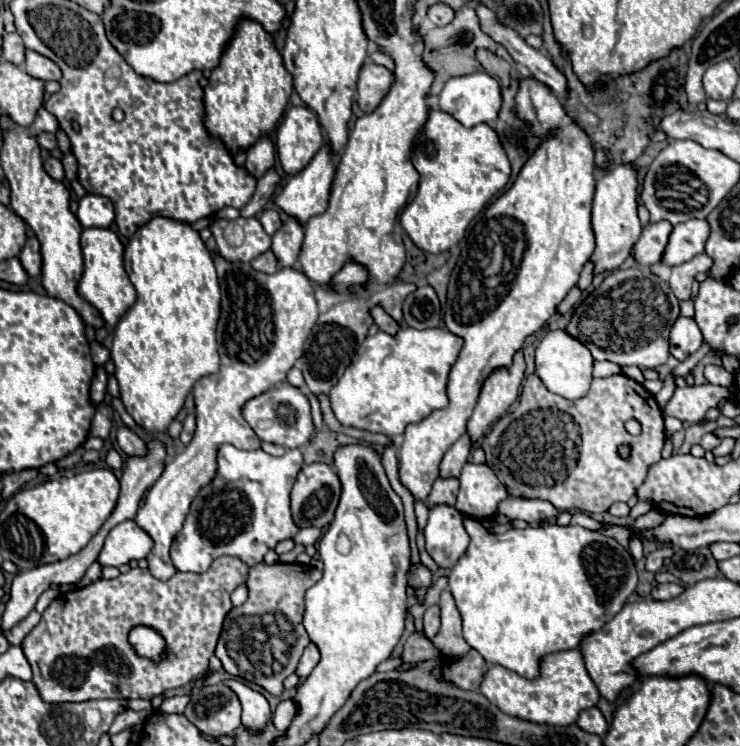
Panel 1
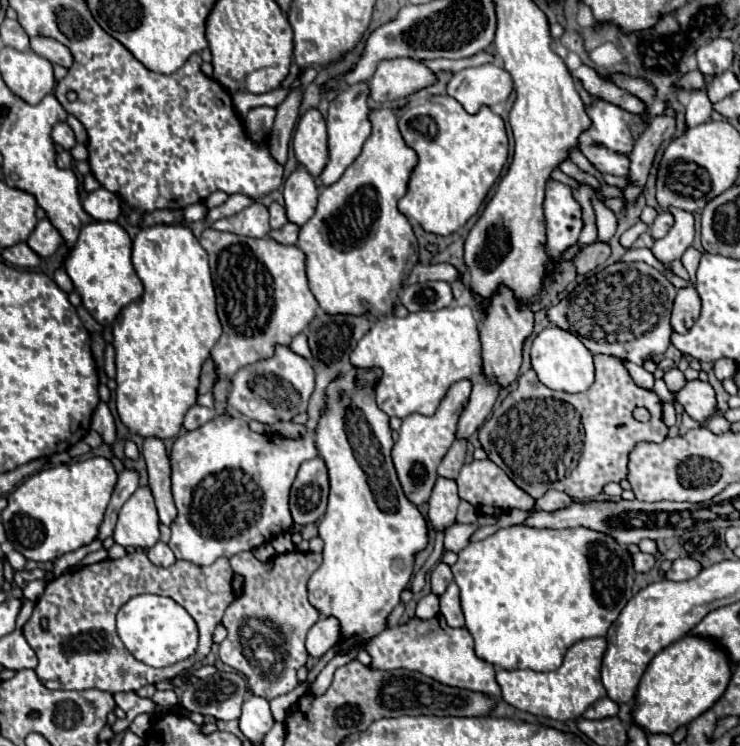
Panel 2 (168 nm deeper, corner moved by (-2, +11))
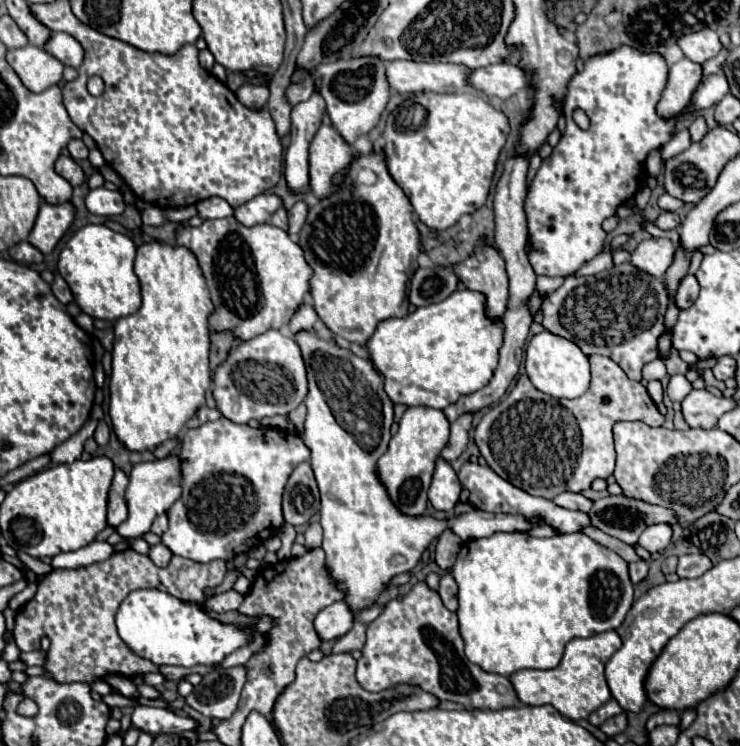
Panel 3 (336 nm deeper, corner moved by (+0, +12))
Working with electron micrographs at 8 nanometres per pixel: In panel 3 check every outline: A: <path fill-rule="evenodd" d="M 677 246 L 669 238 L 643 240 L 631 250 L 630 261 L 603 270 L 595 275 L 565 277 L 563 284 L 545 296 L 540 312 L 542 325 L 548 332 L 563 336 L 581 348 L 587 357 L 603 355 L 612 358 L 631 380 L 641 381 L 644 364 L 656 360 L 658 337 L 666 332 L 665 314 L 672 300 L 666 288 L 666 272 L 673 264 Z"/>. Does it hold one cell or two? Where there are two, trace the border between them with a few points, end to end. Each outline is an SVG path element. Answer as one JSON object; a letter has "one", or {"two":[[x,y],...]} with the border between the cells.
{"A":{"two":[[629,261],[642,271],[646,271],[665,281]]}}

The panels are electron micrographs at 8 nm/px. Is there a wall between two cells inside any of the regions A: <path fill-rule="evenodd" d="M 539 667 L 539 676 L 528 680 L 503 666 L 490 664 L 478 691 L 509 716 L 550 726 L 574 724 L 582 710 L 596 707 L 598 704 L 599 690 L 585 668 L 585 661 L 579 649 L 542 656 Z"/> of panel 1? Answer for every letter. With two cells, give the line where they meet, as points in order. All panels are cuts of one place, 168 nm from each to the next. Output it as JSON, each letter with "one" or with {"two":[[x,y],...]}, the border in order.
{"A":"one"}

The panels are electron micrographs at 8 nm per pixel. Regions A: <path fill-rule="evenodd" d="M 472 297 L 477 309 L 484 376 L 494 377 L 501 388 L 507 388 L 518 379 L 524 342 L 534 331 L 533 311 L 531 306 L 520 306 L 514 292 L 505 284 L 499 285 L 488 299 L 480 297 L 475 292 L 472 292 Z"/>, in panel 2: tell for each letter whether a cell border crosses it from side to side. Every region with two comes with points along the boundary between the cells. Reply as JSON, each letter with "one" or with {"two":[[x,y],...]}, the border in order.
{"A":"one"}

